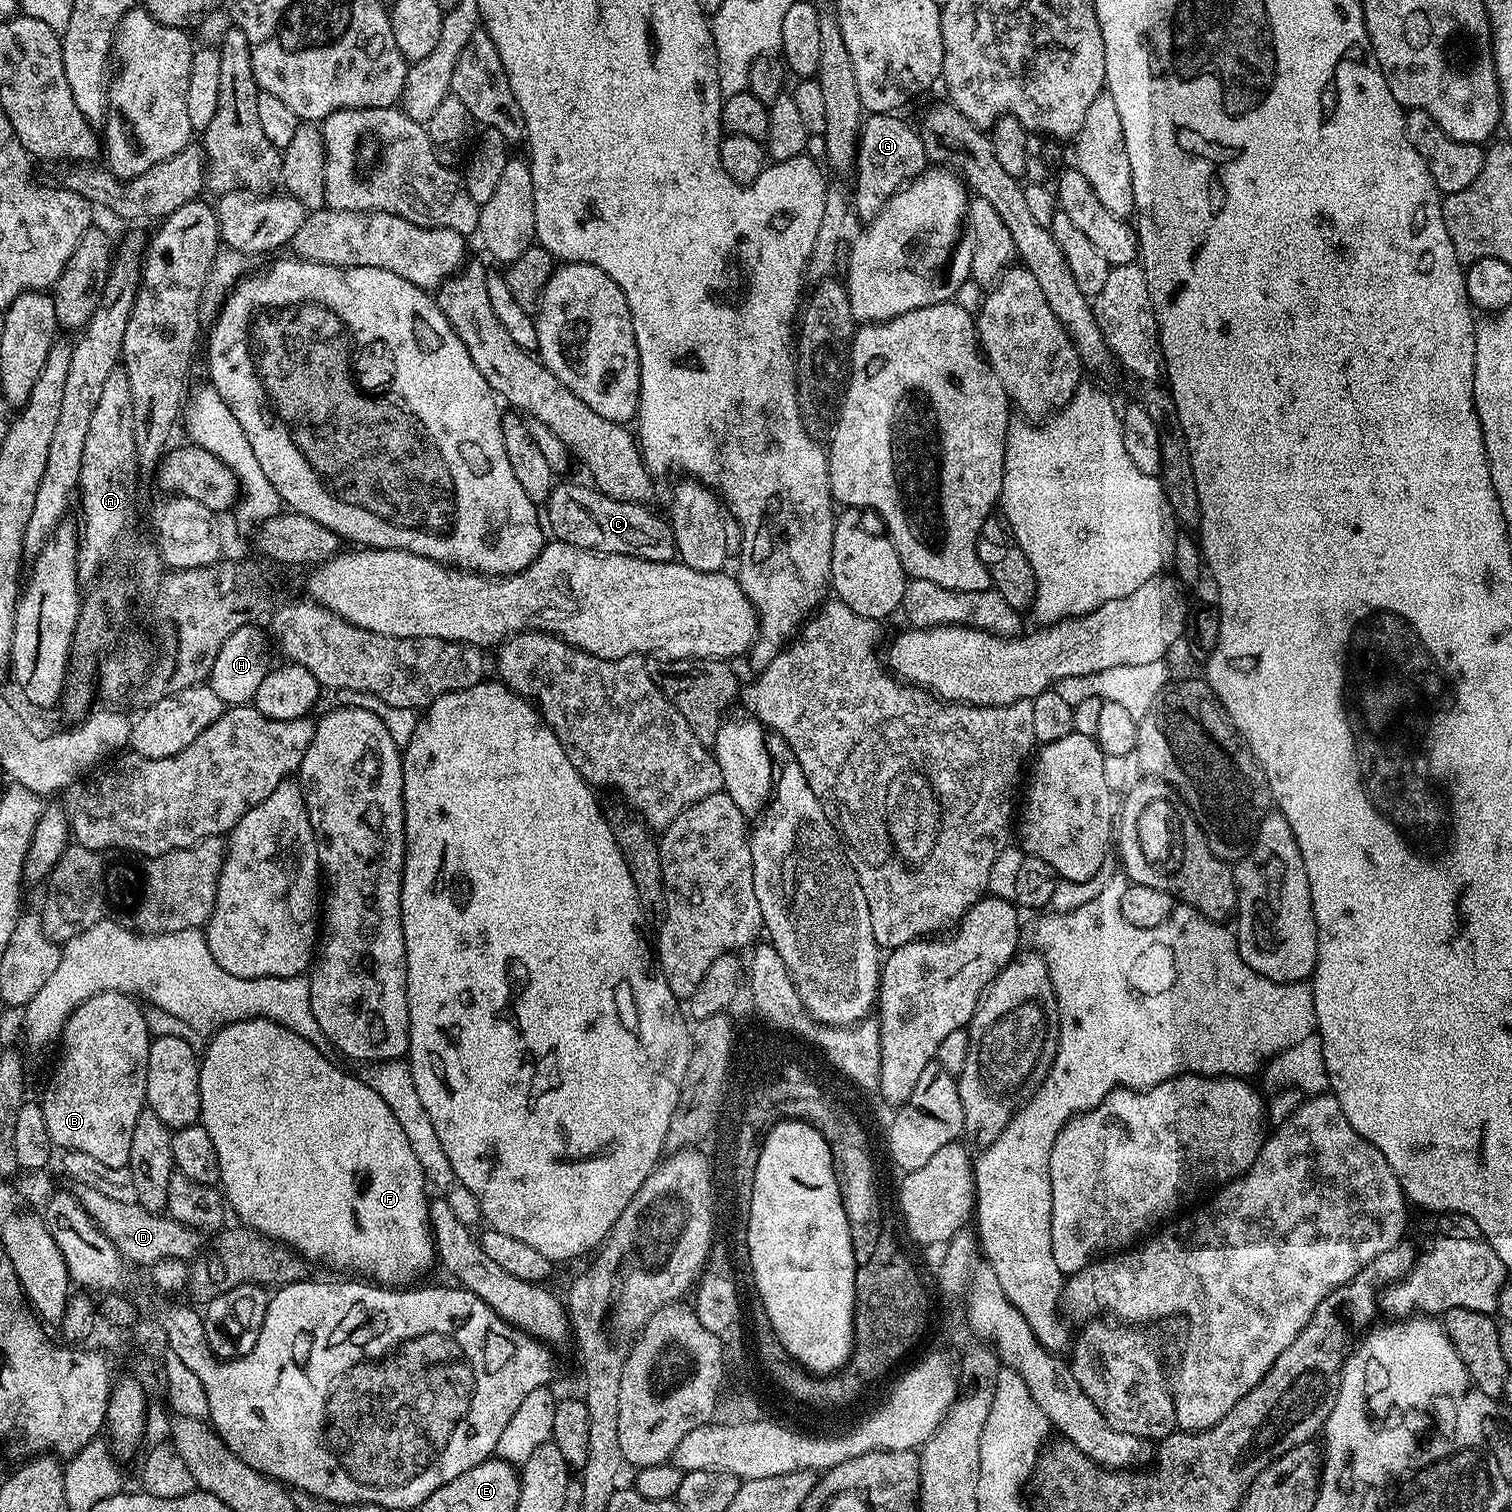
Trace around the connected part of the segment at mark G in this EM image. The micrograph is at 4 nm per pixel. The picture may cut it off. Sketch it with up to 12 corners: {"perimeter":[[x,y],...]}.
{"perimeter":[[886,112],[863,117],[855,215],[872,221],[929,167],[919,131]]}

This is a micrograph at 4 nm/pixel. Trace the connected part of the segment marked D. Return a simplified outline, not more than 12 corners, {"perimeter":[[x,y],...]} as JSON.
{"perimeter":[[76,1184],[76,1201],[129,1264],[191,1261],[201,1233]]}

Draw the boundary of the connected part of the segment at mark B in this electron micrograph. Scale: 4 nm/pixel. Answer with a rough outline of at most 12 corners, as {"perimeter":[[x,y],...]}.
{"perimeter":[[125,992],[70,1014],[38,1100],[57,1149],[127,1165],[154,1039]]}

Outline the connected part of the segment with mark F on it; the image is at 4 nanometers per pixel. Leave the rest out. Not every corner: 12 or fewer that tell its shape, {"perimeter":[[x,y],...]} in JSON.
{"perimeter":[[266,1018],[199,1123],[241,1225],[381,1286],[436,1260],[406,1130]]}

